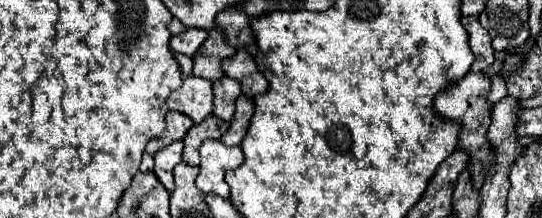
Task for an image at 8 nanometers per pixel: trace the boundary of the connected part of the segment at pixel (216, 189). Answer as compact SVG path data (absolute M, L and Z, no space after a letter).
M205 140L201 150L201 164L197 176L197 188L203 194L215 194L229 198L229 184L225 182L225 172L235 170L243 164L243 152L239 146L227 148L219 140Z

